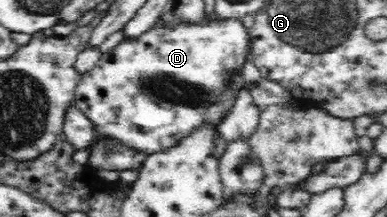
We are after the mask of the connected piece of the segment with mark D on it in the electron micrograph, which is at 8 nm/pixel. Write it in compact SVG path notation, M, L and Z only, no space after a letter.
M217 17L211 19L204 19L202 24L187 25L187 22L182 22L181 25L175 26L173 29L163 29L161 22L147 30L137 38L122 40L111 52L102 53L97 61L97 64L89 71L82 74L80 81L76 88L76 95L74 106L81 112L85 113L87 118L93 121L95 125L95 137L97 135L109 135L115 137L123 144L143 151L146 155L153 151L161 151L165 147L173 146L181 137L188 135L197 125L203 121L219 121L223 120L228 115L229 109L232 107L237 94L230 92L226 86L226 78L235 70L243 70L247 56L249 56L249 46L251 46L250 36L248 30L243 26L239 19L225 19Z

